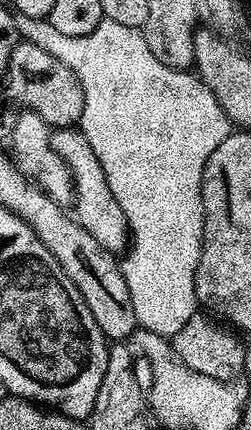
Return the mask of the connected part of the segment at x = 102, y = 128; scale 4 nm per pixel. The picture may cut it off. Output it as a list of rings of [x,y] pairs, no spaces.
[[[20,17],[18,24],[23,40],[38,43],[38,47],[50,51],[50,55],[54,55],[54,59],[66,63],[66,67],[70,67],[70,71],[74,71],[82,83],[84,106],[78,128],[81,133],[86,135],[90,147],[94,147],[94,155],[98,155],[98,163],[102,163],[102,171],[106,171],[106,183],[110,183],[110,191],[114,191],[114,199],[118,199],[128,223],[130,244],[121,260],[121,269],[123,277],[126,279],[126,285],[130,290],[130,299],[133,300],[136,322],[143,330],[165,337],[173,337],[190,321],[190,317],[198,313],[199,308],[196,275],[198,260],[201,259],[201,247],[204,242],[204,208],[202,207],[201,183],[206,159],[210,159],[210,151],[214,151],[214,147],[218,147],[218,143],[222,143],[222,139],[226,139],[228,134],[233,132],[234,126],[228,120],[226,111],[222,111],[222,103],[218,103],[218,99],[214,99],[214,91],[210,91],[210,87],[206,87],[206,83],[202,83],[202,79],[196,76],[195,72],[166,67],[166,63],[162,63],[154,55],[154,51],[150,51],[150,47],[146,47],[146,39],[141,30],[134,27],[122,27],[122,23],[114,23],[105,19],[102,23],[98,23],[98,27],[94,27],[94,31],[90,31],[90,35],[71,37],[70,35],[62,35],[62,31],[56,30],[47,19],[39,21],[29,17]]]

